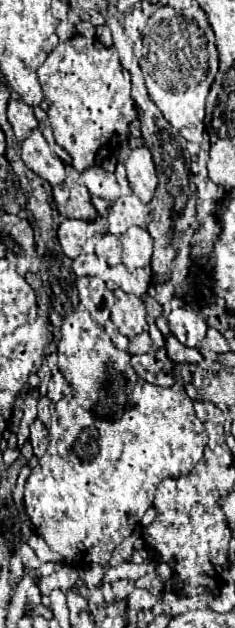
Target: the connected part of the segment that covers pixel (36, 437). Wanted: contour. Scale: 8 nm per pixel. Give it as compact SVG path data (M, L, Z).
M34 420L30 426L30 444L36 458L40 458L48 448L48 430L46 424L40 420Z

